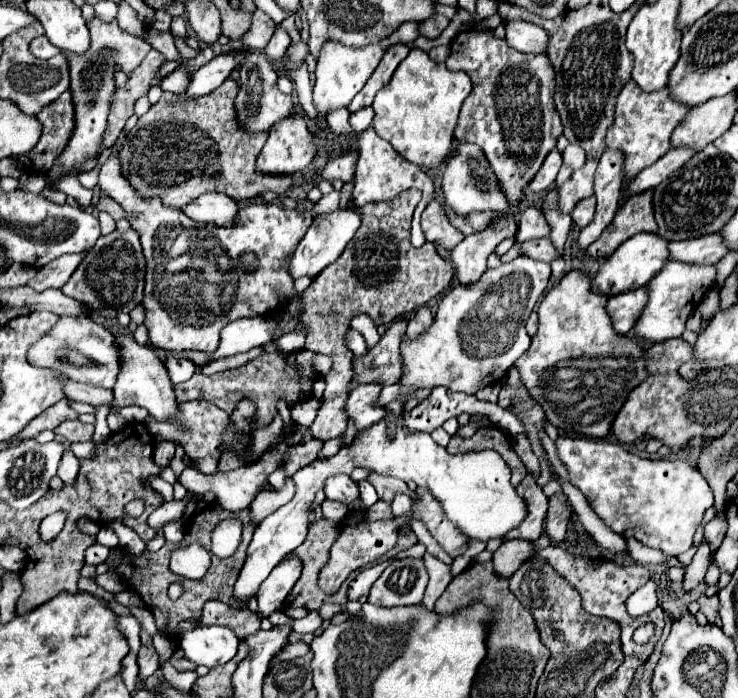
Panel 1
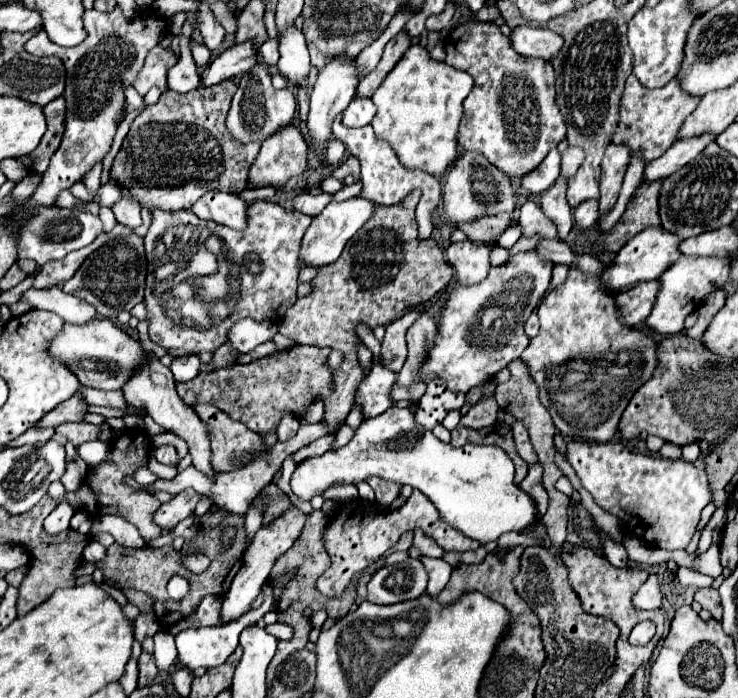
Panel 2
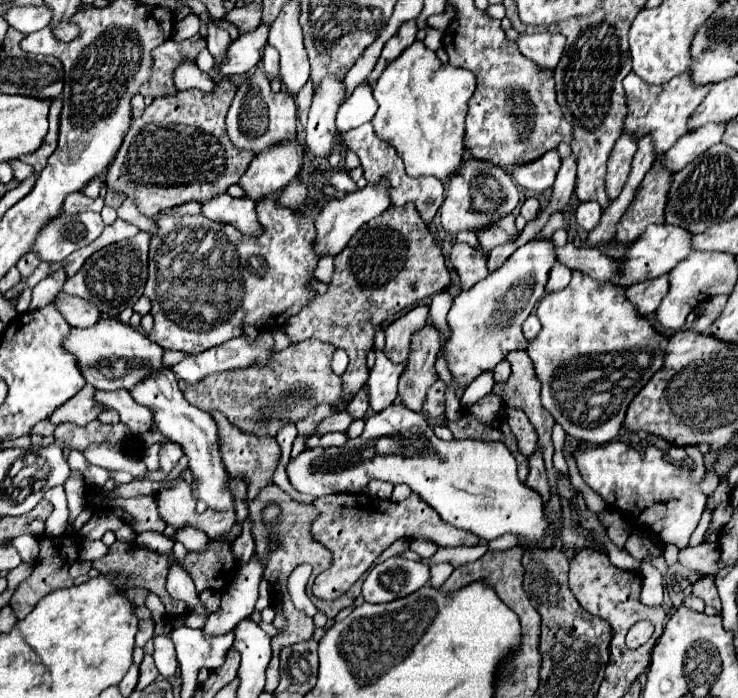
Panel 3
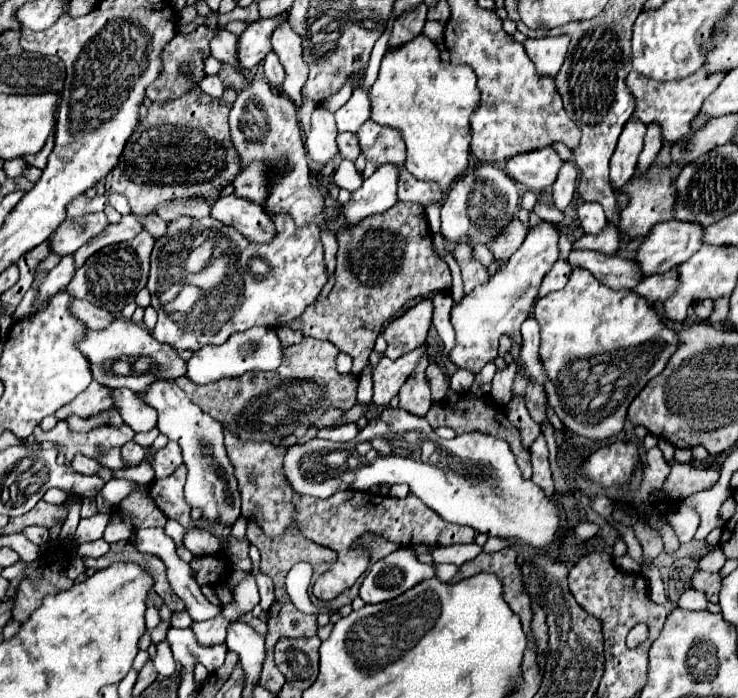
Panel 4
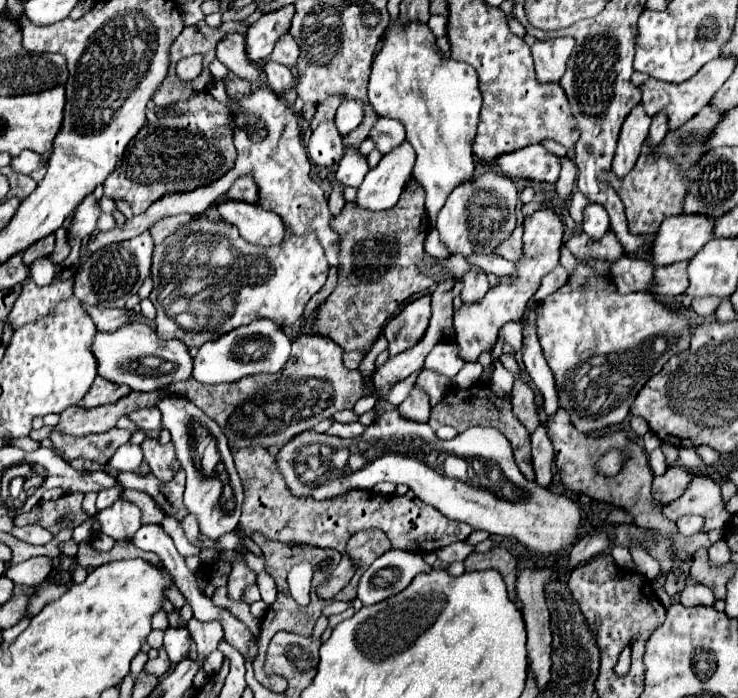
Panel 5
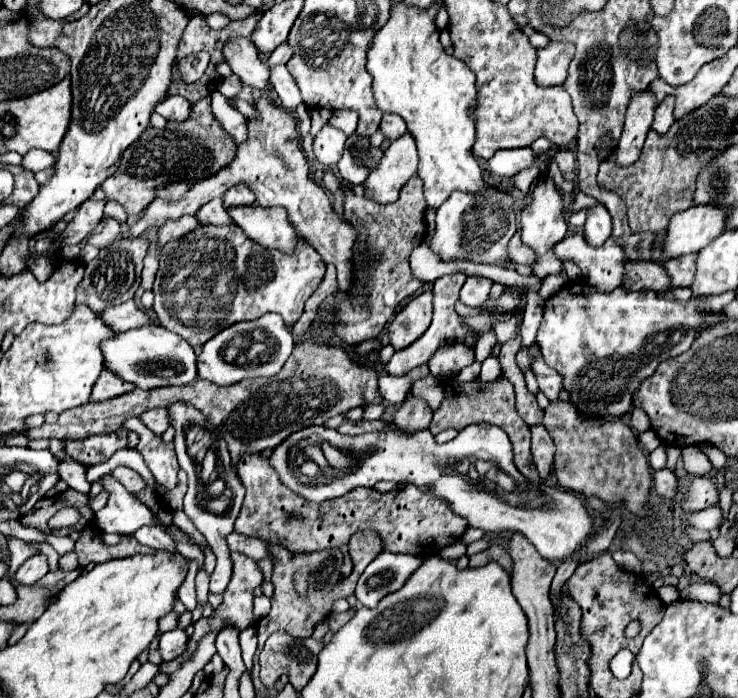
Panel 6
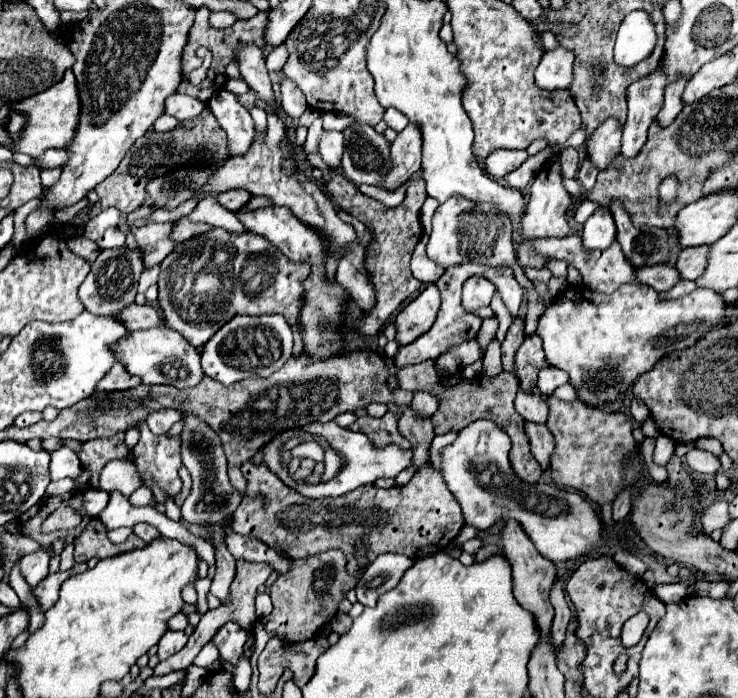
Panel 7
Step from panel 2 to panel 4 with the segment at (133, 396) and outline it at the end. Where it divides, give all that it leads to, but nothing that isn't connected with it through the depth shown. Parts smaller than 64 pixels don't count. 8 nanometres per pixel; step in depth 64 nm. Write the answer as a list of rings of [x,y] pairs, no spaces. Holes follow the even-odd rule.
[[[160,380],[148,388],[146,404],[158,410],[158,430],[166,434],[170,440],[178,442],[182,448],[182,458],[188,468],[188,480],[184,488],[186,502],[190,508],[200,508],[202,518],[208,520],[210,526],[232,526],[240,518],[240,490],[238,480],[234,476],[234,468],[228,460],[224,448],[224,434],[222,424],[216,422],[212,416],[202,412],[196,404],[188,400],[188,396],[174,384]]]

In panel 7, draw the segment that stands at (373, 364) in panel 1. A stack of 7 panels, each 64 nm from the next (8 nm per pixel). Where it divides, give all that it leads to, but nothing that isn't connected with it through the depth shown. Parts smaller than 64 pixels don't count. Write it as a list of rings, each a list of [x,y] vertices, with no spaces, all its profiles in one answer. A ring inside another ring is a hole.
[[[430,284],[396,316],[398,326],[396,342],[400,342],[400,346],[410,344],[426,330],[430,330],[438,310],[440,310],[440,290],[436,284]]]

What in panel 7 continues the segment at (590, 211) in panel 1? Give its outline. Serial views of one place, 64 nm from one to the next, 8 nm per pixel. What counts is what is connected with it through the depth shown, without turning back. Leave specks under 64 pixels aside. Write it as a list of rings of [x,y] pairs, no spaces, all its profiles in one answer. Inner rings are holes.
[[[608,208],[596,210],[584,222],[582,242],[588,250],[606,250],[616,242],[616,224]]]

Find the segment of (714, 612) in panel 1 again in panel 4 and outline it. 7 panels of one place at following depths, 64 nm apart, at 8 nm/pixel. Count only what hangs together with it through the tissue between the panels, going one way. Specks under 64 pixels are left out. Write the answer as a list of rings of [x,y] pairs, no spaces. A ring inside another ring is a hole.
[[[698,568],[692,576],[692,586],[696,590],[706,592],[710,602],[718,602],[718,594],[722,588],[722,576],[720,576],[720,572],[704,572]]]

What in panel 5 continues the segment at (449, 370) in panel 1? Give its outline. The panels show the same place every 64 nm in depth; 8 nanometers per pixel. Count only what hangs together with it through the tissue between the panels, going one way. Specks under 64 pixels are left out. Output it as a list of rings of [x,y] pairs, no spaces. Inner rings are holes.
[[[550,198],[542,200],[540,210],[536,210],[530,216],[524,216],[524,252],[526,258],[518,262],[518,270],[506,278],[500,280],[498,288],[490,288],[490,292],[484,296],[484,300],[478,300],[476,304],[464,304],[458,312],[454,312],[454,330],[456,330],[456,342],[460,346],[460,356],[466,362],[474,362],[478,354],[494,346],[498,338],[498,330],[508,322],[508,320],[522,320],[526,314],[526,306],[534,292],[538,290],[542,278],[550,274],[558,264],[560,264],[560,244],[562,244],[562,234],[564,234],[564,224],[554,210]]]

